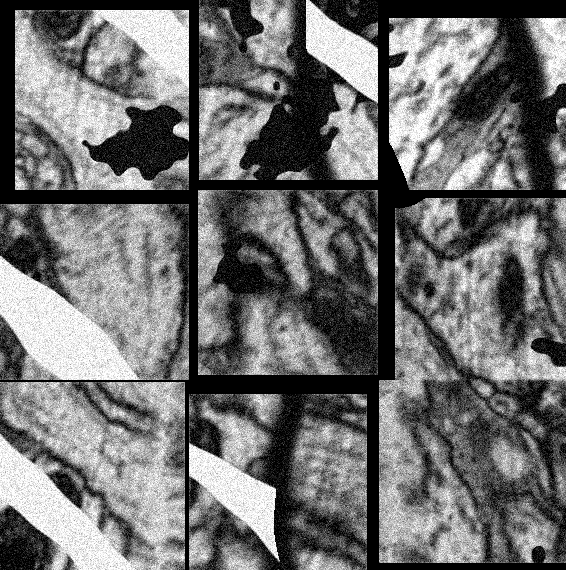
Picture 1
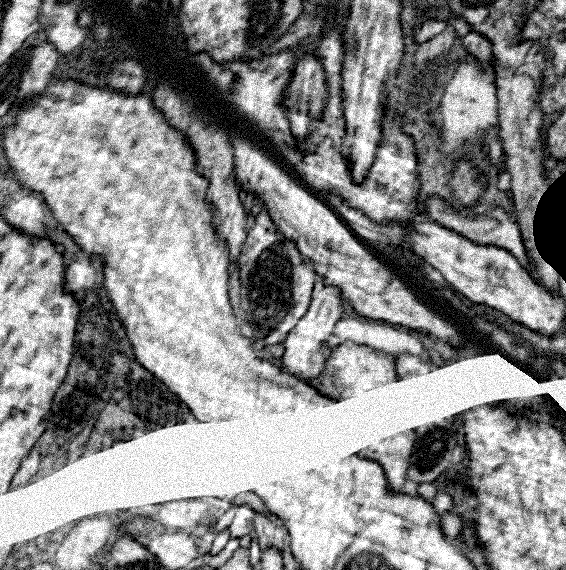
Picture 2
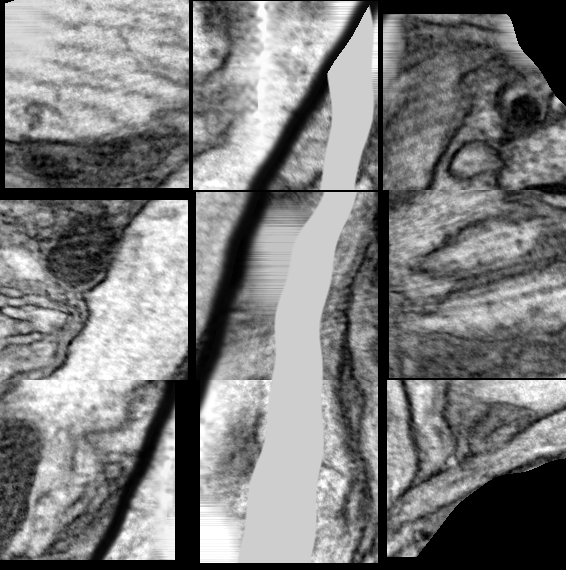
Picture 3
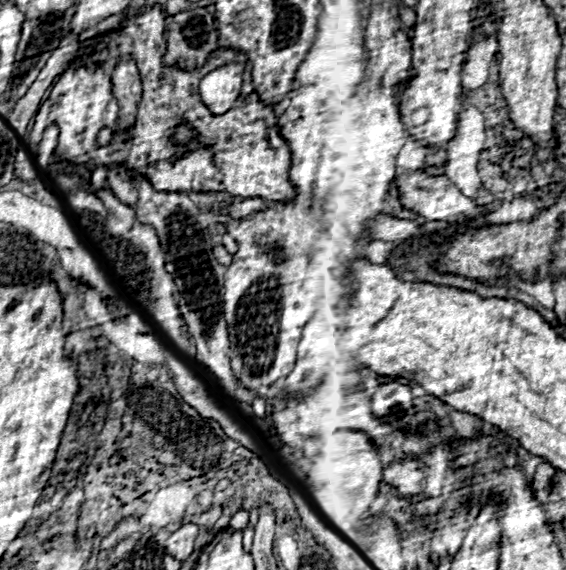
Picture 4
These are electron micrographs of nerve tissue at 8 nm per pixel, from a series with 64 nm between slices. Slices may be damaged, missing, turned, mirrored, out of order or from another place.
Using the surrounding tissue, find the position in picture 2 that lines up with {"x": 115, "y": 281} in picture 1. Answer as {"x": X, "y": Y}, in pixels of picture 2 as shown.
{"x": 523, "y": 484}

